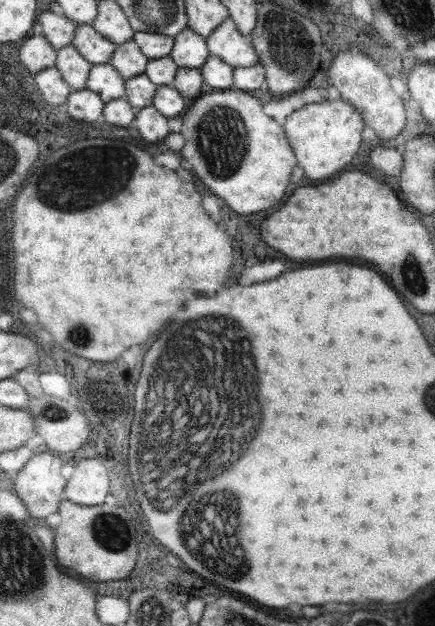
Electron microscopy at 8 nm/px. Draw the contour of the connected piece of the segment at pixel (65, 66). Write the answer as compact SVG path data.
M69 43L56 51L54 68L72 90L86 88L86 79L92 63L85 61Z

